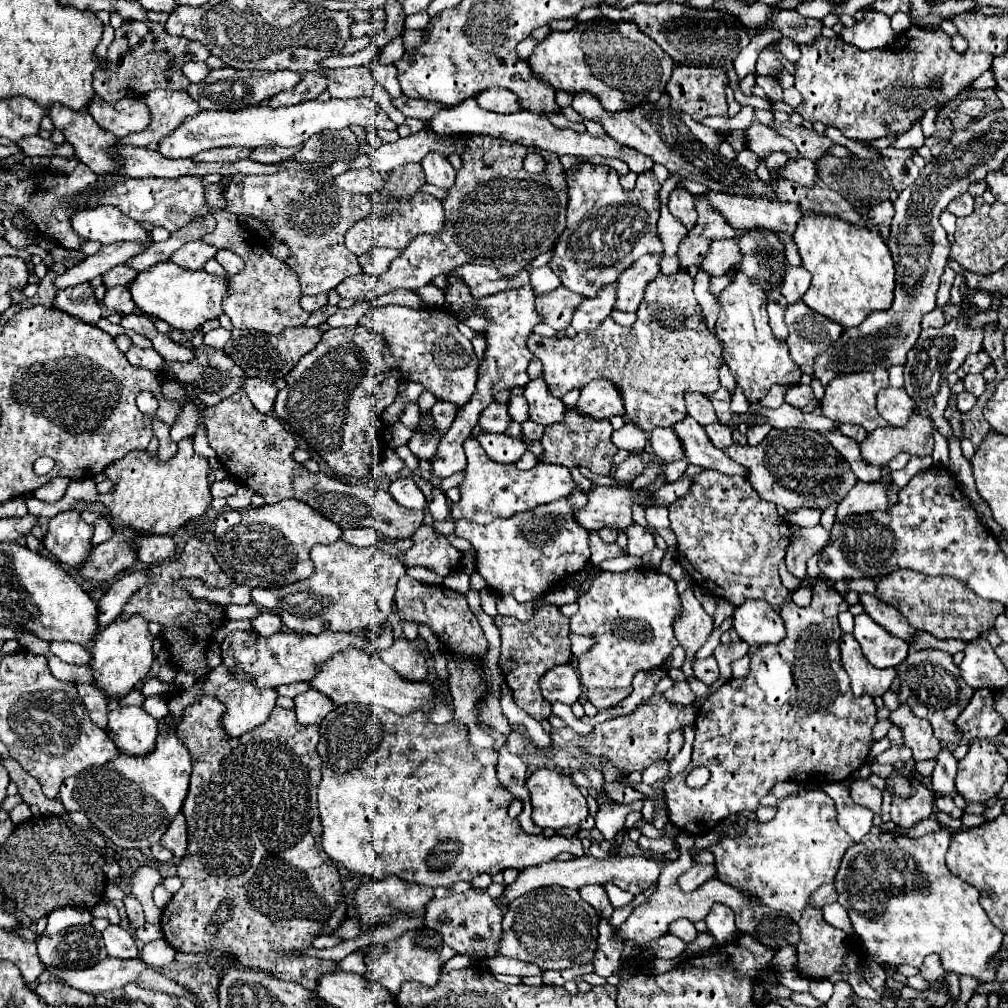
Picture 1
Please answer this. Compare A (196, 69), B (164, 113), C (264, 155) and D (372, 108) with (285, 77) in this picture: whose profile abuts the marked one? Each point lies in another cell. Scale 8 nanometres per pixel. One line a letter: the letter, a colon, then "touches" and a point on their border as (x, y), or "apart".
A: touches (202, 80)
B: touches (194, 99)
C: apart
D: touches (231, 110)

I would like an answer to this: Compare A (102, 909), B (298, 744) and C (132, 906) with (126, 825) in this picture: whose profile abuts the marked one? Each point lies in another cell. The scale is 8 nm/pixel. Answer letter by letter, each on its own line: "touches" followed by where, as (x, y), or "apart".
A: apart
B: touches (191, 768)
C: apart

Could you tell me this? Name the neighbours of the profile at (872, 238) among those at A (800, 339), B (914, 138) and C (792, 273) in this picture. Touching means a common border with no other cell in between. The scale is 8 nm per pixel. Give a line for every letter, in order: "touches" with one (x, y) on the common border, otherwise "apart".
A: touches (821, 314)
B: apart
C: touches (810, 281)

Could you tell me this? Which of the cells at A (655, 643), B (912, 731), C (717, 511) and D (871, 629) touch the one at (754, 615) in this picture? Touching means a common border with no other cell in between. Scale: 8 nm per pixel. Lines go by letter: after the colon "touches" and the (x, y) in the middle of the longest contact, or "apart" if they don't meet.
A: apart
B: apart
C: touches (757, 600)
D: apart

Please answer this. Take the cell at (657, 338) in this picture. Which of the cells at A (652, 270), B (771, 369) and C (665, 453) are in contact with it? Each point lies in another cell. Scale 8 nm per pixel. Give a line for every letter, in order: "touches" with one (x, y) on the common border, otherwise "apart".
A: touches (639, 304)
B: touches (721, 343)
C: touches (660, 427)

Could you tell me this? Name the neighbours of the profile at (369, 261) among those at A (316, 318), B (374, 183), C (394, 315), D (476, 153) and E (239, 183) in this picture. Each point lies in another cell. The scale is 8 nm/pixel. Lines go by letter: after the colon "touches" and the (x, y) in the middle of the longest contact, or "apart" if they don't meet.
A: apart
B: apart
C: apart
D: touches (386, 271)
E: touches (359, 263)

